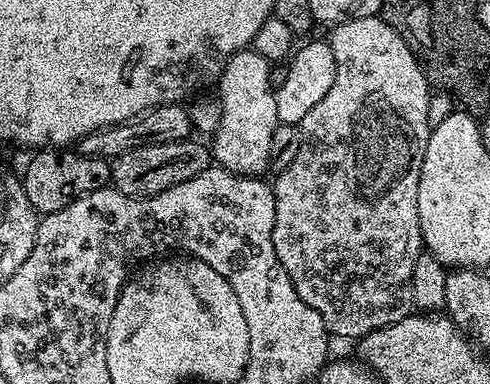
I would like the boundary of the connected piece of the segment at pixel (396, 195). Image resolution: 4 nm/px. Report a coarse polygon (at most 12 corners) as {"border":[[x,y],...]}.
{"border":[[382,16],[273,179],[335,339],[412,313],[430,81]]}

